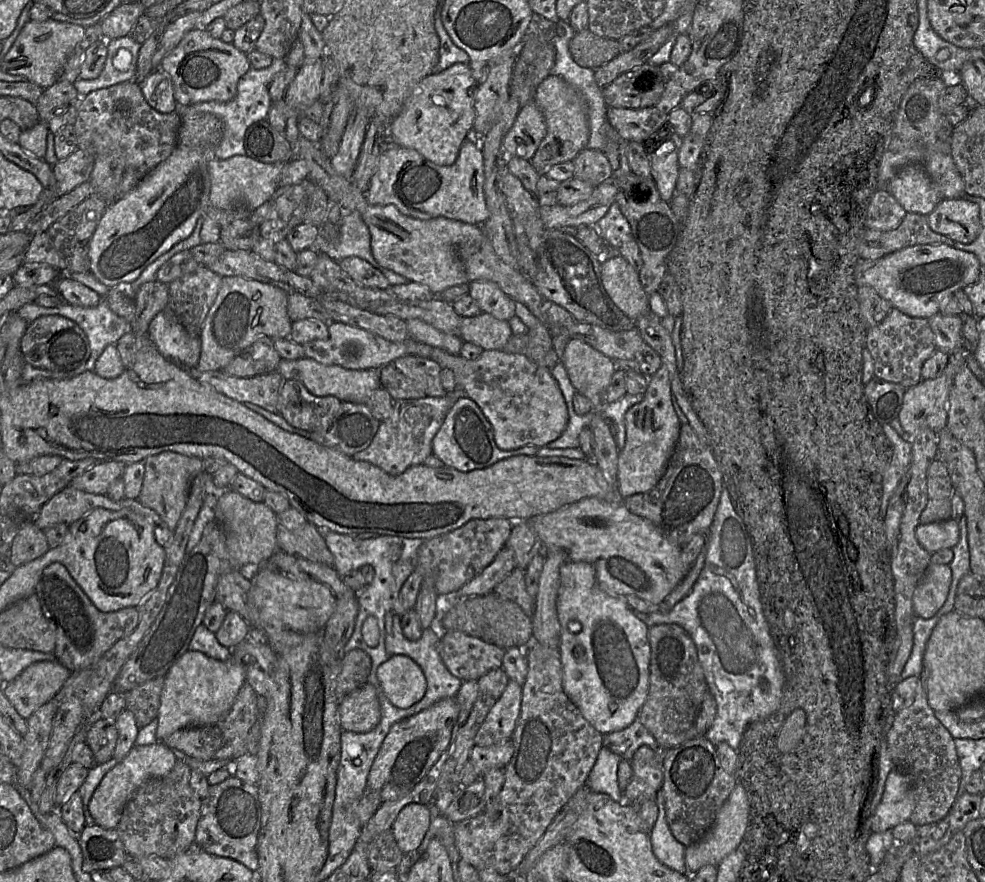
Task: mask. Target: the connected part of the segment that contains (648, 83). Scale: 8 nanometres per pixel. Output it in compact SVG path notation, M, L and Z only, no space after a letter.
M649 62L619 75L602 88L608 107L642 109L655 107L665 88L660 65Z

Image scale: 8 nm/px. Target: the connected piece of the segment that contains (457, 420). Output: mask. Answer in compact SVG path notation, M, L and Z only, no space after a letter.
M468 397L453 400L440 429L432 440L432 454L438 457L446 467L462 472L487 468L512 456L535 456L538 449L533 445L510 451L500 449L495 442L492 425L480 407Z

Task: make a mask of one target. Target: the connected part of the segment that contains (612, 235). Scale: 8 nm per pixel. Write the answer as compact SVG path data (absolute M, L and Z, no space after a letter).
M614 203L606 215L596 222L593 227L605 242L617 249L624 242L633 239L630 224L622 214L618 203Z

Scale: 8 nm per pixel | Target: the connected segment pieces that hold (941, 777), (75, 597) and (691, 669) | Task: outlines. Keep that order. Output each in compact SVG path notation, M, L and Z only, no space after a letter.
M920 680L913 701L894 713L884 737L894 768L904 773L911 782L915 807L909 821L921 826L936 824L946 818L956 800L961 768L954 738L935 718L927 702L924 683Z
M59 562L51 563L43 570L34 593L55 632L53 654L56 660L71 672L92 666L118 640L130 635L140 621L138 607L127 607L114 612L98 610L67 568Z
M677 624L649 627L651 648L649 690L638 718L660 747L670 750L696 737L695 720L708 692L708 684L690 635Z

